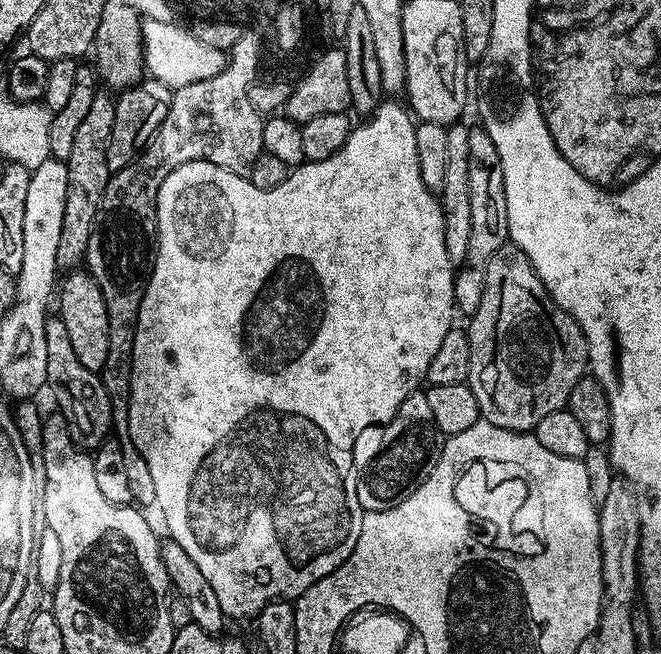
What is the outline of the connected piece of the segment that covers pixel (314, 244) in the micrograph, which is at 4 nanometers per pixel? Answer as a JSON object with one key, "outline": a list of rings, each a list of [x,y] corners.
{"outline":[[[385,99],[371,117],[363,122],[357,123],[352,129],[350,138],[330,158],[321,160],[310,160],[300,165],[298,168],[289,171],[286,182],[282,186],[274,186],[274,190],[258,190],[258,186],[252,184],[248,176],[239,176],[234,174],[228,168],[214,166],[214,162],[186,162],[186,166],[178,166],[162,182],[158,190],[156,199],[156,242],[154,245],[154,259],[152,261],[152,273],[148,279],[148,285],[142,298],[142,306],[138,310],[136,319],[136,337],[132,347],[132,386],[128,397],[128,433],[134,442],[134,446],[146,458],[146,466],[150,466],[150,474],[154,478],[154,494],[156,495],[155,507],[160,508],[164,515],[164,520],[168,523],[167,535],[186,554],[190,554],[190,562],[195,562],[198,570],[202,570],[206,582],[210,582],[210,590],[218,598],[218,603],[222,606],[225,617],[240,620],[243,616],[255,618],[260,615],[262,609],[271,602],[271,600],[295,601],[297,596],[301,596],[314,582],[326,578],[342,562],[350,558],[354,546],[358,542],[358,534],[362,530],[362,518],[364,517],[364,508],[354,498],[356,490],[356,474],[352,470],[352,436],[360,432],[368,424],[368,420],[380,420],[387,422],[391,420],[392,413],[402,406],[402,402],[412,392],[421,387],[422,381],[427,377],[430,358],[438,351],[438,346],[442,346],[442,338],[454,327],[454,265],[446,254],[446,238],[444,237],[444,212],[440,208],[440,201],[437,193],[432,192],[422,182],[422,170],[418,170],[418,145],[414,142],[416,133],[416,124],[411,111],[403,103],[395,104],[395,99]]]}

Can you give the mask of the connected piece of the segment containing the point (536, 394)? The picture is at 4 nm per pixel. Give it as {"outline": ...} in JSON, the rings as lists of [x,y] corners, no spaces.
{"outline":[[[511,242],[490,258],[482,302],[478,302],[478,310],[467,323],[470,374],[466,383],[474,398],[478,398],[481,417],[499,428],[531,433],[546,414],[559,412],[567,405],[570,390],[574,390],[577,382],[589,371],[588,343],[578,322],[552,301],[530,258],[526,258],[526,254]]]}

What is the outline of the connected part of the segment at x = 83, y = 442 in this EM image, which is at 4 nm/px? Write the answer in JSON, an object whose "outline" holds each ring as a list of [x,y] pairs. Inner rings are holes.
{"outline":[[[48,318],[44,321],[46,336],[46,374],[47,391],[52,391],[56,399],[59,415],[68,423],[70,438],[78,447],[95,450],[109,439],[112,426],[112,399],[104,385],[101,373],[86,370],[82,362],[78,362],[78,354],[70,343],[70,333],[66,331],[66,322],[59,318]]]}

